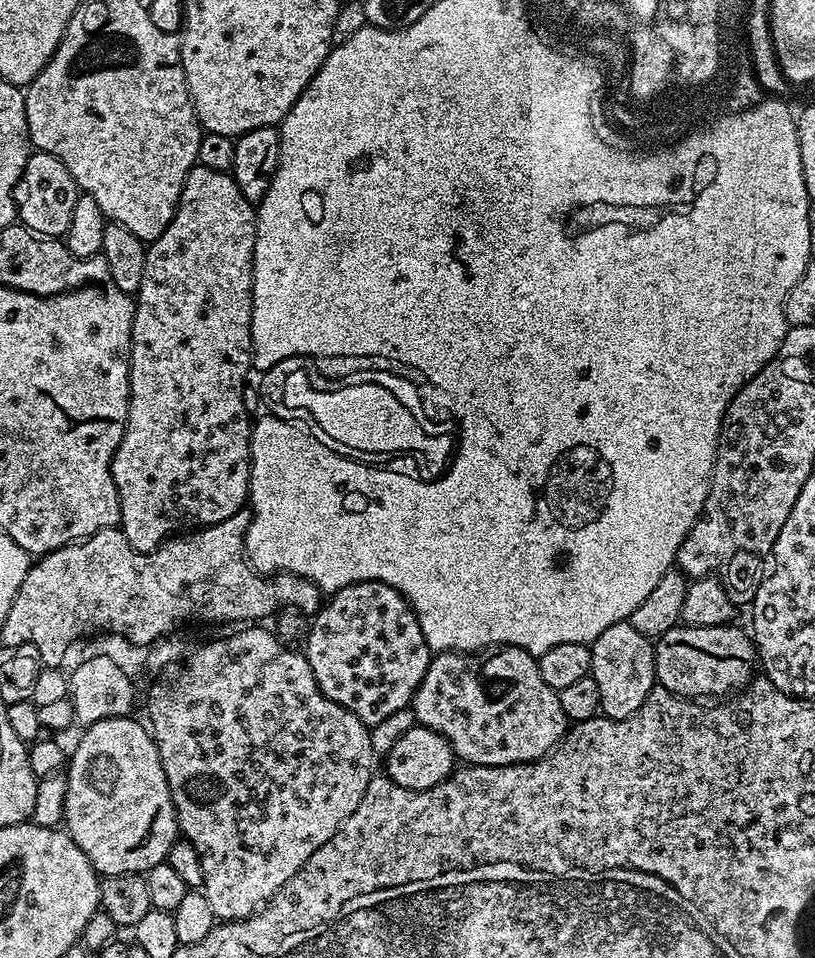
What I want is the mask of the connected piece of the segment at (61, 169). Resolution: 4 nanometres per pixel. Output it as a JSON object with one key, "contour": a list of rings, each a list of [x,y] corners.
{"contour":[[[33,151],[16,184],[16,214],[19,223],[29,232],[44,238],[63,237],[70,226],[77,195],[76,180],[62,161],[45,152]]]}

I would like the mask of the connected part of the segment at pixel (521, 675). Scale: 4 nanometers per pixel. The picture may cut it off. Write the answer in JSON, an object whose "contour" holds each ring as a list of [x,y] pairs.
{"contour":[[[507,646],[485,651],[483,654],[465,654],[462,652],[441,652],[433,655],[430,666],[416,687],[410,705],[411,715],[416,715],[415,723],[421,728],[434,730],[445,736],[448,745],[461,761],[473,764],[530,764],[533,760],[542,760],[564,738],[570,722],[562,714],[560,694],[542,678],[538,670],[537,657],[531,656],[521,648]]]}

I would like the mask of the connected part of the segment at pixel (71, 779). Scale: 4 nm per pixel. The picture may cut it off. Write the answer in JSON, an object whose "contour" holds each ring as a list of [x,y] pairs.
{"contour":[[[128,716],[110,717],[85,729],[84,737],[70,752],[70,761],[66,766],[68,785],[62,824],[101,877],[131,872],[147,874],[167,861],[168,852],[178,839],[176,807],[166,782],[166,770],[162,770],[155,739],[145,725],[143,728],[132,719]]]}

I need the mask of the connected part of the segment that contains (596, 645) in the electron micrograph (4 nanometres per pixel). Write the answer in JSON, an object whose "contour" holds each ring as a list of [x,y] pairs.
{"contour":[[[628,620],[618,622],[593,640],[591,676],[598,682],[600,712],[610,719],[625,720],[646,702],[652,688],[657,687],[656,650],[649,637],[638,634]]]}

